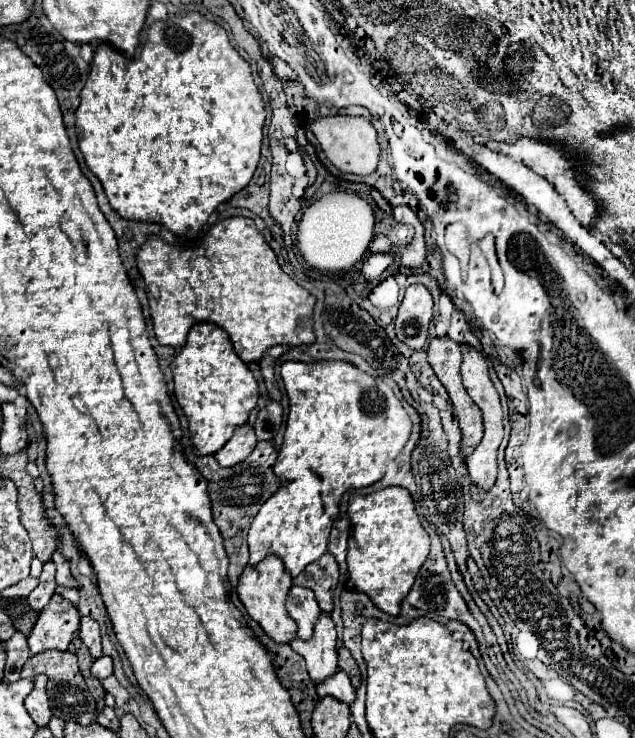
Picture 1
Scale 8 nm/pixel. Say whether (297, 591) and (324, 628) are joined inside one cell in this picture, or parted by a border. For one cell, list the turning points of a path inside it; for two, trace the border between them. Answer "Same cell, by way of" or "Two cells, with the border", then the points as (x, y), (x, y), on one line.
Two cells, with the border (296, 638), (298, 638), (298, 640), (310, 639), (313, 636), (313, 629), (315, 623), (318, 621), (319, 615), (321, 615), (322, 612)

